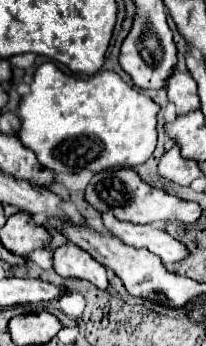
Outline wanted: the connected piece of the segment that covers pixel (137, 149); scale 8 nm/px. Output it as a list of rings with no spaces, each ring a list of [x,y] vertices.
[[[42,63],[32,77],[30,93],[22,97],[18,115],[20,129],[18,137],[24,147],[36,153],[42,167],[54,173],[76,173],[90,169],[94,173],[110,167],[138,167],[152,155],[156,147],[156,113],[158,105],[142,91],[132,89],[114,71],[98,71],[86,79],[76,79],[62,73],[54,63]]]

